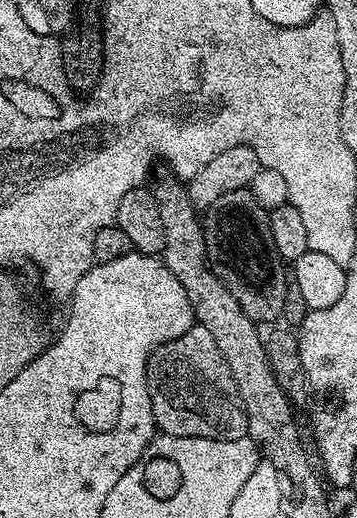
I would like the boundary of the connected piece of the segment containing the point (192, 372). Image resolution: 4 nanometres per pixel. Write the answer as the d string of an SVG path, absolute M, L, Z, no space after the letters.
M193 324L179 339L157 346L147 359L147 387L154 426L167 437L202 437L234 441L249 436L249 424L235 379L219 355L211 331Z

